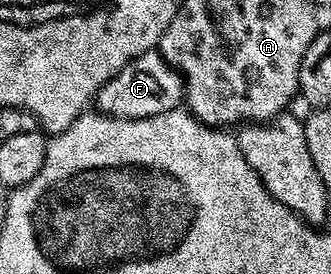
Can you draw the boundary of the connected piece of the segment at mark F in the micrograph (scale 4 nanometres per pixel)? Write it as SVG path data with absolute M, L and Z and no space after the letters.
M155 49L124 65L116 77L109 79L99 89L92 103L101 114L112 119L147 119L179 110L183 106L185 93L186 84L182 81L182 74L163 57L161 51Z

